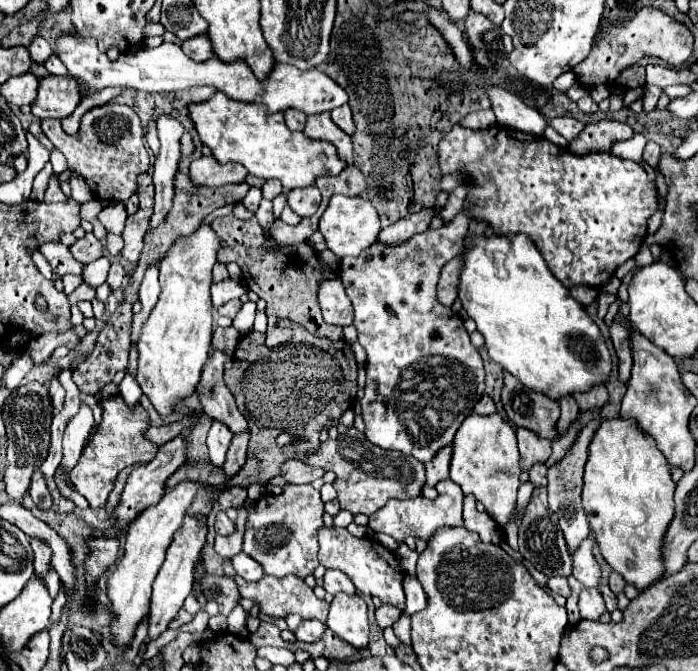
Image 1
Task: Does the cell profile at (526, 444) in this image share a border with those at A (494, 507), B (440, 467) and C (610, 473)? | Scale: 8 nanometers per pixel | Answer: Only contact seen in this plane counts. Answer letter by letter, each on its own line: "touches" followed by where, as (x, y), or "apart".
A: touches (518, 449)
B: apart
C: apart

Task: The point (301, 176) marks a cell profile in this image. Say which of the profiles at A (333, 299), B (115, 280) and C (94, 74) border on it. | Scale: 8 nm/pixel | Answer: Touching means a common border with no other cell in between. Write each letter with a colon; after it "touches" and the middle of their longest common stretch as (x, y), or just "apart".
A: apart
B: apart
C: touches (248, 104)

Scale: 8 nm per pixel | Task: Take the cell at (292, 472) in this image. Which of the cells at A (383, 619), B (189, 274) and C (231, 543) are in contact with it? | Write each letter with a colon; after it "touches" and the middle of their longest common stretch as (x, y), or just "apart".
A: apart
B: apart
C: apart

